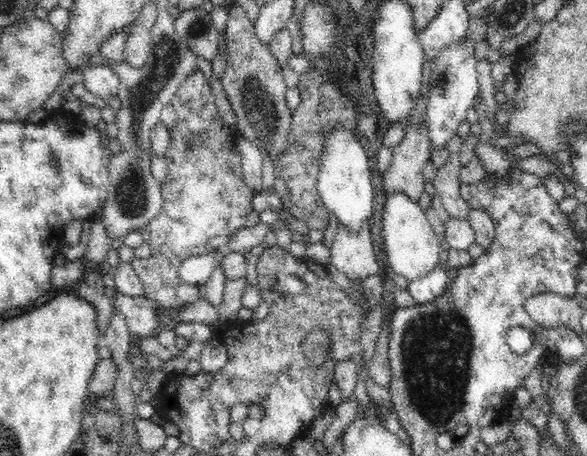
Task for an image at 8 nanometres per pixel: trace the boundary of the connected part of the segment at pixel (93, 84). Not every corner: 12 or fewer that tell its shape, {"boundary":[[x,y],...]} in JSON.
{"boundary":[[111,65],[83,69],[83,85],[108,101],[120,78]]}

